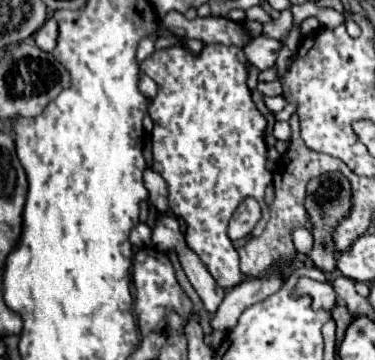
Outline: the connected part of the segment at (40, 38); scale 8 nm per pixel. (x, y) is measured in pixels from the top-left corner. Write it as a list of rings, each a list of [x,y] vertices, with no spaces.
[[[47,18],[47,22],[35,32],[33,38],[41,50],[51,52],[57,44],[57,22],[53,18]]]

